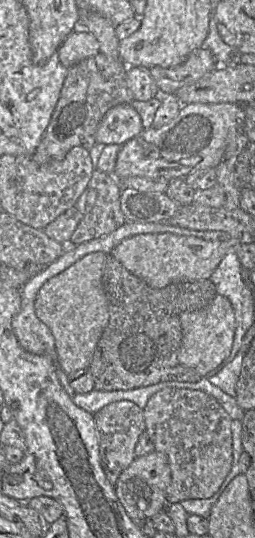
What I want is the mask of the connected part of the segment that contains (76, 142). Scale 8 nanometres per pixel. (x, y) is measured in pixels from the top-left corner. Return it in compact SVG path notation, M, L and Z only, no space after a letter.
M93 57L80 61L68 71L50 123L32 159L46 164L63 160L76 146L90 150L97 143L96 130L107 111L120 104L131 104L132 100L125 72L104 78Z

